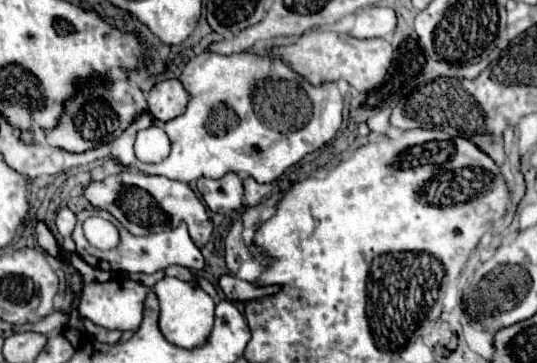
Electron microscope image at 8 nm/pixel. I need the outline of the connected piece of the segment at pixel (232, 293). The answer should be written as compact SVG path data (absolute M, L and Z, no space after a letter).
M231 273L219 277L219 287L221 287L221 291L225 293L227 299L243 301L243 303L275 295L281 289L279 285L257 285L257 283L251 283L251 281L243 281L243 279L239 279Z

